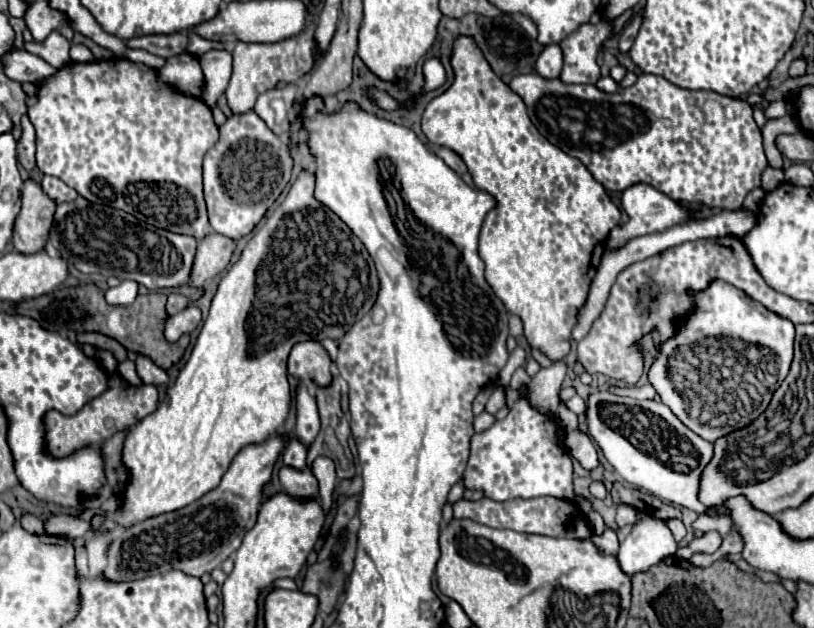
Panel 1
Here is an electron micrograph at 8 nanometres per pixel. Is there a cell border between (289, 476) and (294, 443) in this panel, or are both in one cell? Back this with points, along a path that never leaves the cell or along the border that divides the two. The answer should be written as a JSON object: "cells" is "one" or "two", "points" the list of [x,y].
{"cells":"two","points":[[284,464],[290,465],[291,467],[295,467],[295,469],[305,469],[305,467],[308,466]]}

